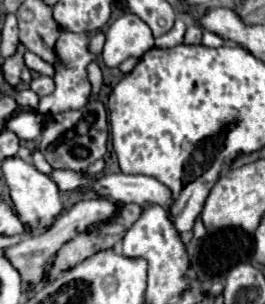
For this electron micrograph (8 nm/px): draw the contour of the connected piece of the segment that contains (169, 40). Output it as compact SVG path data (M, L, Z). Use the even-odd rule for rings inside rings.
M176 19L174 27L166 35L162 35L162 37L156 39L156 45L158 47L176 47L176 45L180 45L182 39L184 39L184 29L186 29L184 21L182 19Z

